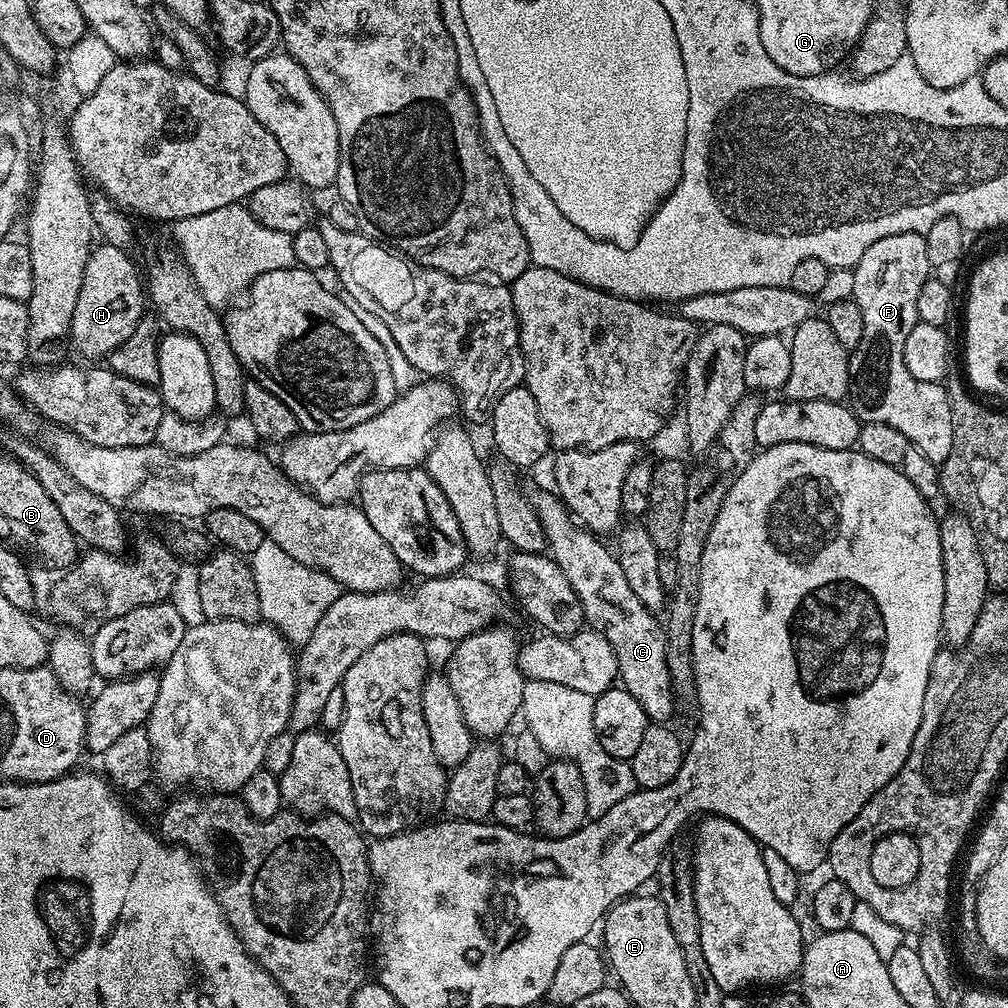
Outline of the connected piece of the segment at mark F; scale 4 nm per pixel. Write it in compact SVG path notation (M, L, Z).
M907 232L906 234L890 234L890 238L878 238L878 242L874 242L874 246L870 246L870 250L866 250L866 254L862 254L862 258L856 263L855 268L851 269L850 276L852 276L851 299L856 301L858 310L862 310L862 342L858 342L858 346L851 349L848 358L850 382L848 383L847 403L850 405L852 413L860 419L861 424L886 422L886 426L894 426L894 430L899 430L900 433L906 434L909 445L922 450L922 454L926 454L926 458L930 458L930 462L934 462L938 466L944 464L950 454L950 446L952 445L952 415L950 414L948 389L944 387L943 383L922 382L918 378L914 378L910 374L910 370L906 370L906 362L904 361L906 338L909 336L910 330L914 330L914 326L918 323L916 318L918 314L918 290L922 290L922 286L930 279L930 265L926 258L926 242L923 235L919 232Z

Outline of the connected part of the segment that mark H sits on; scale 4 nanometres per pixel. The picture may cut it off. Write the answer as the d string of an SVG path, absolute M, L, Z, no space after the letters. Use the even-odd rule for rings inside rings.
M107 242L93 247L92 253L88 255L88 261L84 267L82 274L82 290L78 290L78 302L74 305L74 318L72 319L72 331L70 340L76 343L76 348L84 356L89 356L89 361L96 362L99 358L106 358L116 349L122 342L126 342L126 338L130 338L130 334L134 334L134 326L138 326L140 320L145 319L144 304L146 308L146 292L142 287L142 276L132 265L130 257L124 253L123 247Z

